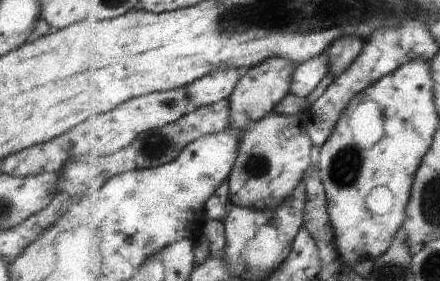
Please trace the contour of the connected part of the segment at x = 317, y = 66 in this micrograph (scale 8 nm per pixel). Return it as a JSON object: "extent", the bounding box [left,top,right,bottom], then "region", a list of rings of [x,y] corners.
{"extent":[292,55,329,97],"region":[[[329,55],[301,63],[293,76],[292,93],[301,97],[310,96],[327,74],[329,74]]]}

